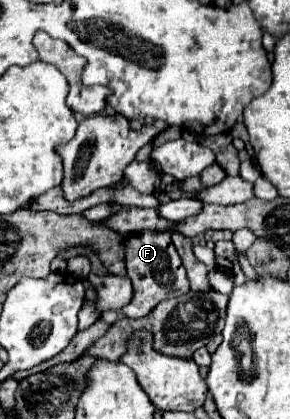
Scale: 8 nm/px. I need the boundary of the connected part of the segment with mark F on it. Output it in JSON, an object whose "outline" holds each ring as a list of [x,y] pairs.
{"outline":[[[144,231],[130,235],[126,243],[126,269],[128,277],[132,279],[132,301],[122,307],[122,313],[130,319],[142,319],[146,317],[160,301],[186,295],[190,291],[186,269],[182,267],[180,255],[170,239],[170,233],[154,233]]]}

